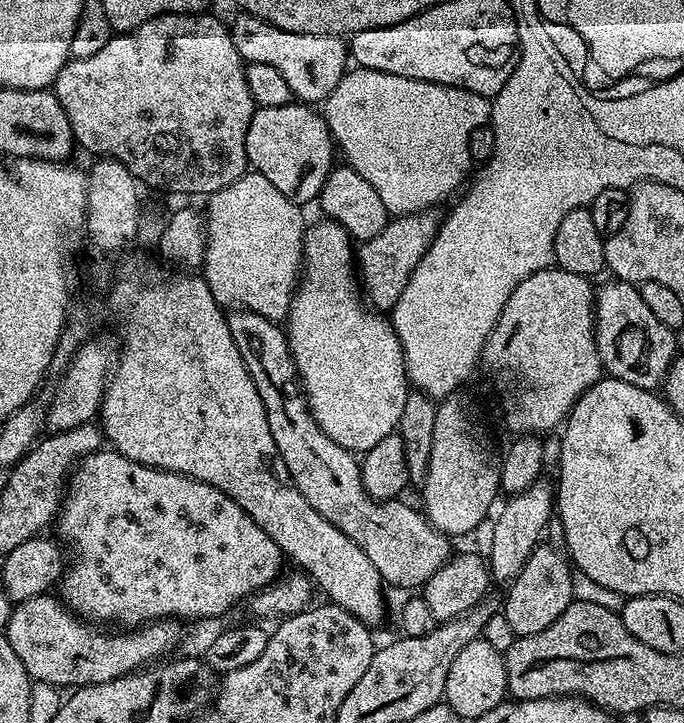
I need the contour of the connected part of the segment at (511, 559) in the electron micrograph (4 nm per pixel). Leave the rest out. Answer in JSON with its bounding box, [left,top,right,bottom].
[486,482,554,582]

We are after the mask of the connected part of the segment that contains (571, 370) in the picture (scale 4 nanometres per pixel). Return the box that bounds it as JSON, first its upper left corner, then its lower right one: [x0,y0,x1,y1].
[482,266,602,434]

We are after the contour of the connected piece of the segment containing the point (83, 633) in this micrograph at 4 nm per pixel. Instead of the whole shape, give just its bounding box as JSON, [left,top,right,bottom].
[6,594,181,690]

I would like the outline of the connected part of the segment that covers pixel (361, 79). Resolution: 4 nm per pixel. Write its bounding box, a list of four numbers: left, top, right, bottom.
[322,66,492,218]

